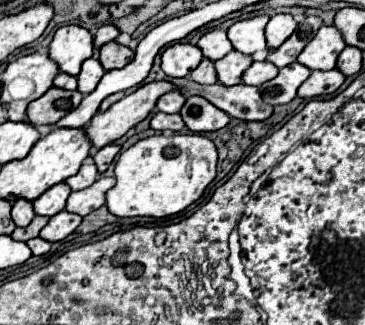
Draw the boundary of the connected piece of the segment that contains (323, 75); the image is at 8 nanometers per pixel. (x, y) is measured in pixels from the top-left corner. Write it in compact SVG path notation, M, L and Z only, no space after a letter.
M338 68L332 70L314 70L312 76L308 76L306 82L298 88L298 96L302 98L316 98L316 96L330 96L334 94L342 84L346 76L338 72Z

